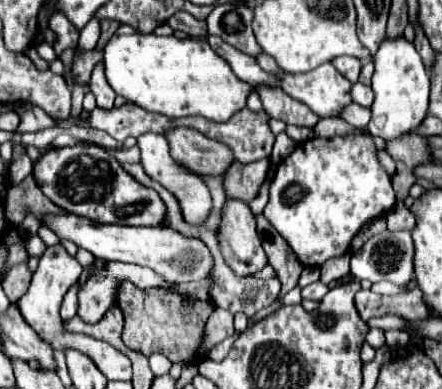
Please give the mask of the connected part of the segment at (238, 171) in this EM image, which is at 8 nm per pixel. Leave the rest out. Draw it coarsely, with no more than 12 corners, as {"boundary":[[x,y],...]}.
{"boundary":[[268,158],[232,164],[224,176],[228,198],[250,204],[260,192]]}

